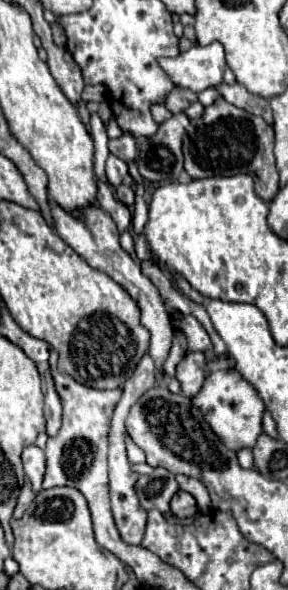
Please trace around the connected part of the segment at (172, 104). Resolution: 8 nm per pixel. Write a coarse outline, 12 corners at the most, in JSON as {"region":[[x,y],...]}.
{"region":[[179,86],[165,100],[173,114],[197,102],[197,94]]}

